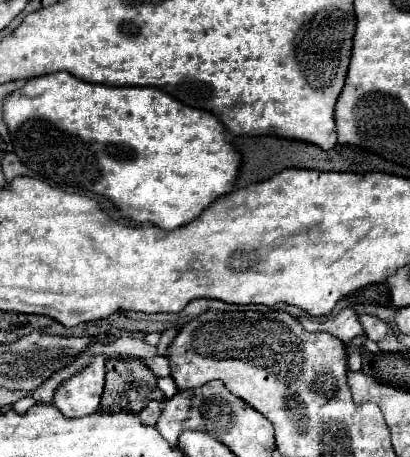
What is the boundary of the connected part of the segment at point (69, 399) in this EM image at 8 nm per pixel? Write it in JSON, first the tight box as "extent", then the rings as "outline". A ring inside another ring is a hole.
{"extent":[53,357,105,417],"outline":[[[97,357],[77,377],[65,381],[57,391],[53,405],[65,417],[83,417],[99,411],[99,401],[105,385],[105,359]]]}

